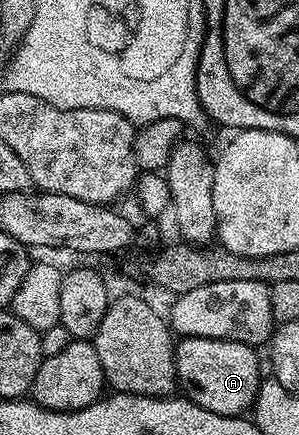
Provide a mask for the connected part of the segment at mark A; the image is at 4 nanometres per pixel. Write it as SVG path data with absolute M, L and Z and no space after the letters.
M207 337L181 338L174 346L174 358L181 392L200 407L208 411L216 411L216 415L243 416L247 411L253 410L254 400L258 397L258 387L264 380L262 369L258 366L258 353L259 350L255 346L245 345L239 341L208 339Z

